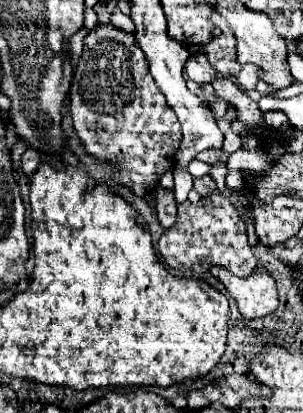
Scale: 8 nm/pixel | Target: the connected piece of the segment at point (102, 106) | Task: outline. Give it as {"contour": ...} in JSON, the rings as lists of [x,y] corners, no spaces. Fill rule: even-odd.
{"contour":[[[96,25],[86,35],[70,89],[70,115],[86,153],[100,163],[110,161],[114,183],[128,187],[134,195],[148,195],[160,183],[160,177],[174,167],[180,125],[156,87],[134,35],[112,25]],[[102,63],[110,67],[102,67]]]}

